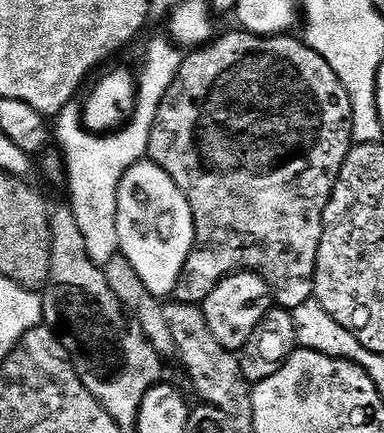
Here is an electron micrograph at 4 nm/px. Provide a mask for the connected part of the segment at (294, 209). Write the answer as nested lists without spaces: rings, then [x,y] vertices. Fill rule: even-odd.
[[[235,30],[225,36],[217,35],[211,42],[189,51],[181,59],[180,69],[170,82],[170,90],[166,90],[166,98],[162,98],[162,106],[158,106],[158,118],[154,118],[154,130],[150,130],[150,146],[147,159],[162,166],[170,178],[186,194],[186,202],[190,202],[190,210],[196,227],[196,243],[192,253],[186,258],[186,266],[176,283],[174,299],[183,304],[203,305],[206,298],[225,278],[235,272],[255,272],[267,282],[272,289],[275,303],[289,310],[302,306],[302,302],[313,299],[314,281],[316,279],[316,263],[318,262],[318,246],[322,242],[324,215],[330,202],[330,194],[336,185],[338,174],[342,170],[342,162],[346,162],[346,154],[352,147],[352,107],[350,94],[346,94],[346,86],[330,70],[330,62],[322,58],[295,35],[259,36],[258,34]]]

